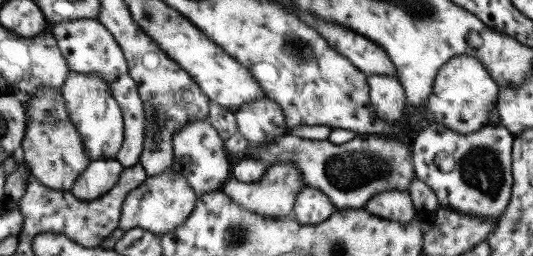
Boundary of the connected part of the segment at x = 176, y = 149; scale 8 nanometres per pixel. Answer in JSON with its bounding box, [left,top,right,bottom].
[170,121,231,197]

